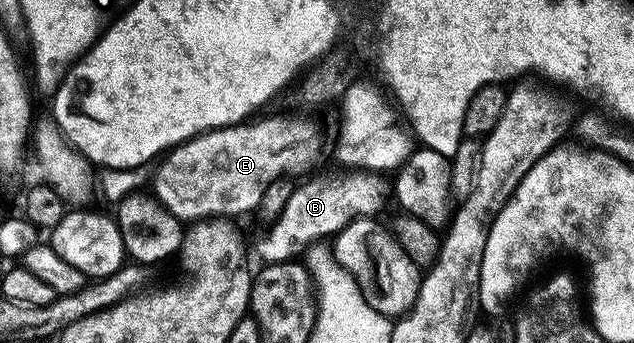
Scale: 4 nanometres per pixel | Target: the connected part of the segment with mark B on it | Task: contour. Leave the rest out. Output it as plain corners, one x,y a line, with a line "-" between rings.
346,169
336,175
322,175
297,184
280,217
271,224
268,233
259,239
257,253
263,262
289,262
296,250
320,237
333,236
343,230
353,219
369,218
379,214
386,199
389,200
391,182
381,172
365,169

